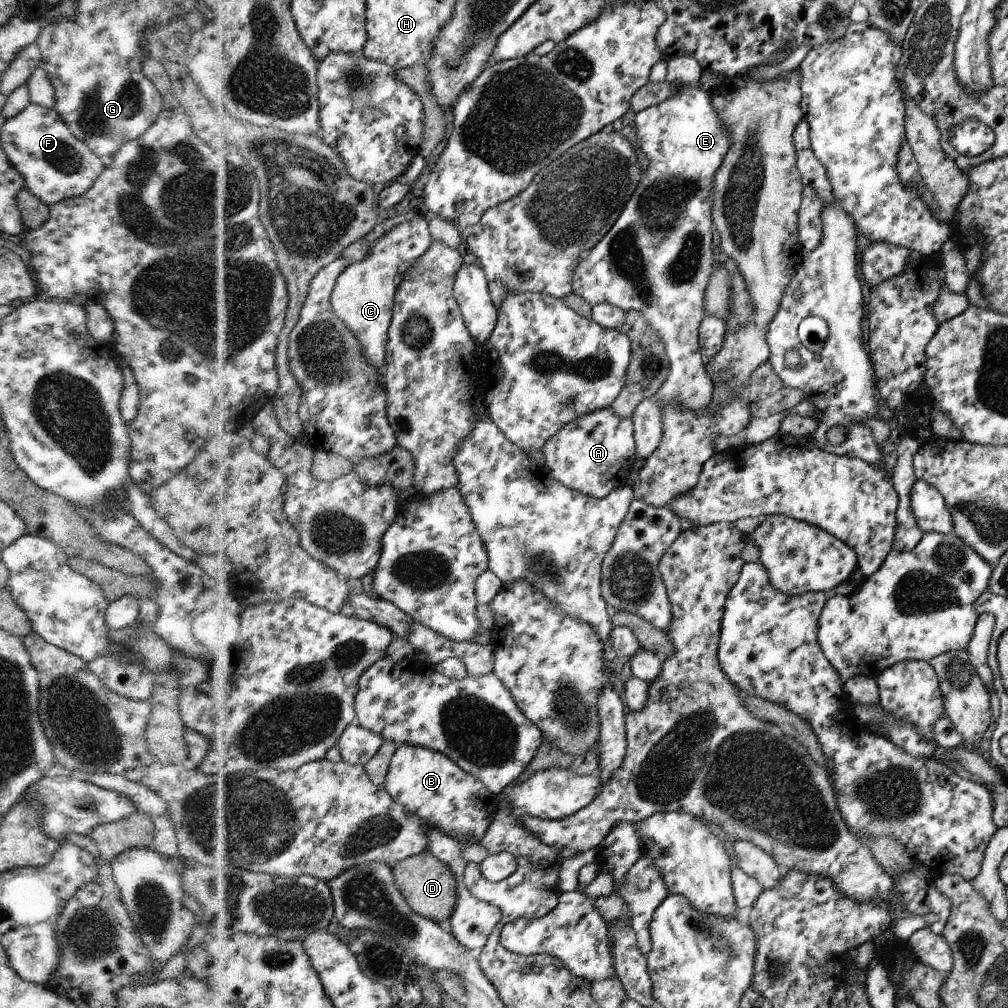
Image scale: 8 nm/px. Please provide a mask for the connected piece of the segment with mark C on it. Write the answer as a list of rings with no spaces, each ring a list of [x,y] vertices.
[[[414,217],[413,220],[404,222],[394,226],[394,228],[386,228],[386,232],[382,237],[376,241],[377,246],[368,258],[368,261],[350,266],[347,268],[347,272],[339,279],[339,283],[335,289],[335,295],[333,296],[333,308],[336,315],[356,334],[358,340],[363,345],[365,356],[368,358],[370,365],[375,365],[375,368],[380,370],[382,374],[382,384],[385,380],[385,372],[389,362],[388,359],[388,346],[391,327],[395,320],[396,300],[399,296],[400,286],[400,274],[401,268],[406,262],[416,261],[424,257],[429,249],[433,248],[435,244],[434,238],[432,238],[431,227],[426,220],[422,220],[419,217]]]

